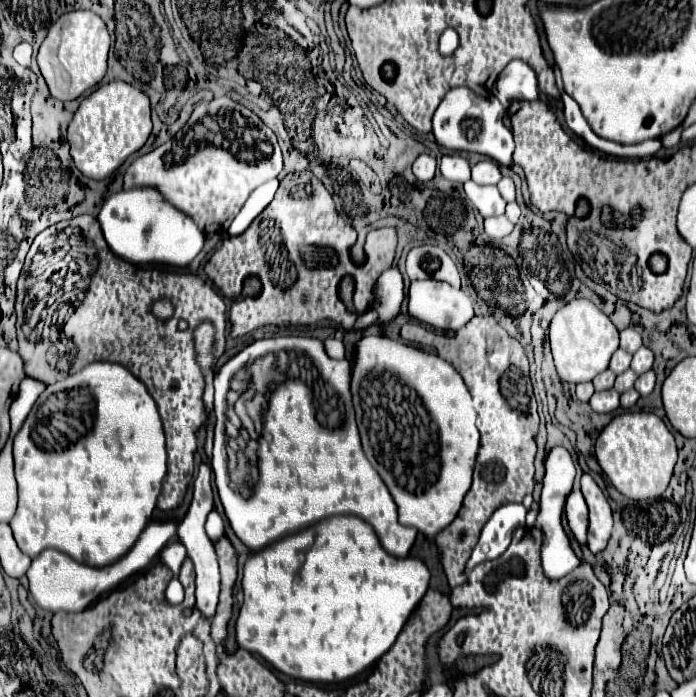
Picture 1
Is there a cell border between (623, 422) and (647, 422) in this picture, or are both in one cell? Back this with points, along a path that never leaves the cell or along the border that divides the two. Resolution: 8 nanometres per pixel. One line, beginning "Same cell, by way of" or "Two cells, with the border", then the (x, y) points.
Same cell, by way of (635, 421)

